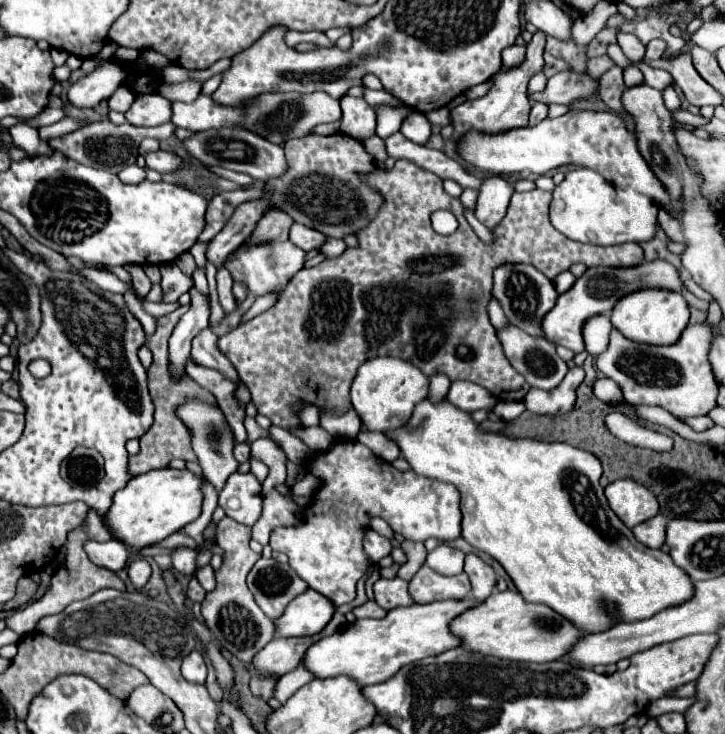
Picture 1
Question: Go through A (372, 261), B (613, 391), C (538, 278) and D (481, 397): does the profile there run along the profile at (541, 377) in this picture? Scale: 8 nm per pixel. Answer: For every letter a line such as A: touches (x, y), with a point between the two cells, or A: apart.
A: touches (509, 360)
B: apart
C: touches (525, 332)
D: apart

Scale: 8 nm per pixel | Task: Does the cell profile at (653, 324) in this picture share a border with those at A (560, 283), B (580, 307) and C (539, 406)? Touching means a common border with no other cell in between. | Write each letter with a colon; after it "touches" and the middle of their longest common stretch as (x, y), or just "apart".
A: apart
B: touches (643, 289)
C: apart

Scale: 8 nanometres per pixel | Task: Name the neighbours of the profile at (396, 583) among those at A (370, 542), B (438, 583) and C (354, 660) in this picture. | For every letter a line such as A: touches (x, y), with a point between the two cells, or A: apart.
A: apart
B: touches (409, 593)
C: touches (400, 606)

